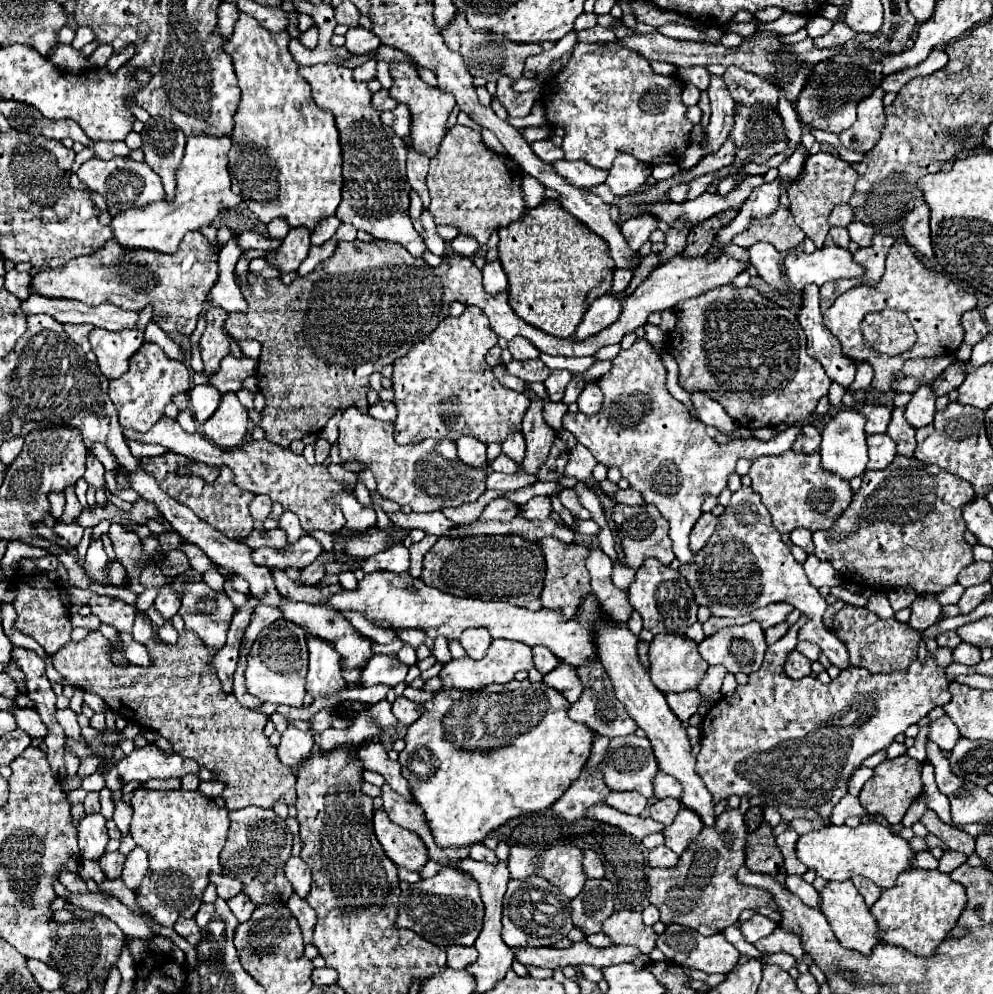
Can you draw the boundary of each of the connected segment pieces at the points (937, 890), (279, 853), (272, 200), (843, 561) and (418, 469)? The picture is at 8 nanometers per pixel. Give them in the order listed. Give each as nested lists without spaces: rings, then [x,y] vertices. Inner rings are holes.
[[[910,869],[902,873],[892,889],[886,889],[882,897],[870,909],[880,927],[878,939],[884,943],[900,945],[914,955],[930,957],[936,953],[936,947],[948,937],[948,933],[956,927],[966,905],[964,887],[954,883],[950,875],[940,871],[924,871]]]
[[[244,807],[244,809],[230,811],[230,829],[228,829],[226,845],[220,853],[222,869],[224,869],[224,875],[236,877],[244,883],[244,893],[248,893],[256,905],[286,905],[288,903],[288,897],[292,895],[292,885],[284,875],[284,865],[288,857],[292,855],[290,851],[292,851],[292,833],[286,827],[286,821],[278,817],[272,809]]]
[[[240,13],[238,21],[234,23],[234,33],[232,37],[224,43],[224,51],[232,55],[232,63],[234,63],[234,71],[236,71],[236,77],[238,77],[238,87],[242,91],[242,97],[240,97],[240,105],[234,113],[234,129],[230,133],[232,137],[232,149],[228,151],[228,169],[232,173],[232,191],[238,191],[244,199],[244,203],[248,205],[248,209],[252,213],[258,215],[258,219],[262,223],[270,223],[272,219],[284,215],[290,223],[290,227],[308,227],[308,229],[314,229],[318,225],[320,219],[324,219],[326,215],[334,215],[336,213],[336,207],[340,203],[340,191],[342,191],[342,149],[340,149],[340,135],[338,135],[338,129],[336,129],[336,123],[334,123],[334,117],[332,113],[328,111],[322,111],[314,99],[312,99],[312,93],[310,93],[310,85],[308,81],[304,81],[300,75],[298,75],[298,63],[292,59],[290,51],[288,51],[288,43],[290,43],[290,37],[288,33],[272,33],[268,29],[264,29],[254,17],[248,17],[246,13]]]
[[[898,455],[888,469],[866,471],[862,487],[854,493],[850,507],[838,517],[836,525],[828,531],[816,531],[812,535],[816,557],[832,563],[842,581],[868,585],[870,589],[882,591],[910,585],[918,595],[936,595],[948,585],[954,585],[958,573],[974,561],[972,547],[964,539],[966,525],[962,519],[962,507],[972,499],[974,489],[968,481],[936,465],[924,465],[914,457],[908,459]]]
[[[350,407],[344,411],[340,423],[338,423],[340,435],[338,435],[338,447],[342,459],[358,459],[358,461],[370,461],[372,473],[380,481],[382,475],[398,475],[398,479],[392,479],[396,485],[392,489],[398,489],[402,497],[402,505],[410,505],[412,511],[436,511],[442,507],[458,507],[464,503],[474,503],[484,491],[486,491],[486,477],[488,471],[484,469],[472,469],[470,465],[464,465],[456,453],[456,443],[452,441],[420,441],[414,445],[396,445],[394,441],[394,423],[390,421],[376,421],[368,413],[362,413],[356,407]]]

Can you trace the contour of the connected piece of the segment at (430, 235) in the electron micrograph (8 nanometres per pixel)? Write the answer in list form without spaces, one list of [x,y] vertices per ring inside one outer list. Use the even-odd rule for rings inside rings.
[[[424,217],[424,219],[422,219],[422,225],[424,225],[422,239],[424,239],[426,247],[428,247],[428,249],[430,249],[434,255],[442,257],[442,255],[446,253],[446,243],[444,243],[444,239],[438,235],[434,219],[432,219],[432,217]]]

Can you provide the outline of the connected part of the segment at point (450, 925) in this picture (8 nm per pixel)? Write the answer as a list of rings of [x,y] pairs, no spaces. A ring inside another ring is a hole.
[[[444,867],[436,877],[420,879],[400,893],[400,907],[396,917],[398,929],[412,929],[426,941],[446,947],[446,945],[474,945],[482,929],[484,905],[476,879],[468,879],[456,869]]]

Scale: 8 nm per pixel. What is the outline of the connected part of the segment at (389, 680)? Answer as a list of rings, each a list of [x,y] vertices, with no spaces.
[[[376,655],[372,657],[372,661],[368,661],[360,681],[364,687],[378,685],[378,683],[396,687],[398,683],[404,683],[408,669],[410,665],[402,663],[396,655]]]

